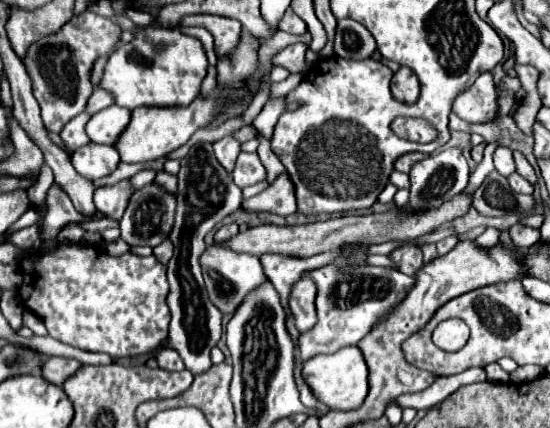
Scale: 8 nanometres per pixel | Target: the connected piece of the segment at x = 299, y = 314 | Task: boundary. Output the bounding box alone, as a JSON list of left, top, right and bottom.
[288,272,316,332]

